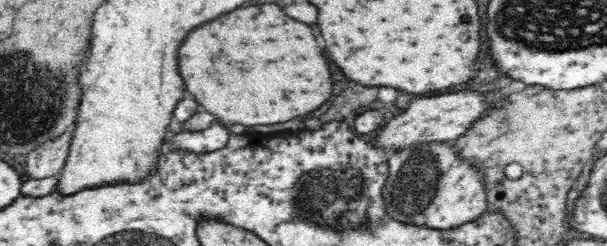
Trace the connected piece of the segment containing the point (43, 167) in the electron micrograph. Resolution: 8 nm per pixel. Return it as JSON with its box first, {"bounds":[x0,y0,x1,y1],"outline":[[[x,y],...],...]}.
{"bounds":[25,126,75,179],"outline":[[[70,126],[55,139],[42,143],[25,155],[27,173],[32,179],[40,179],[48,175],[57,175],[68,159],[75,128]]]}

